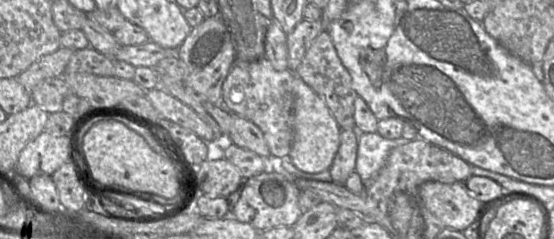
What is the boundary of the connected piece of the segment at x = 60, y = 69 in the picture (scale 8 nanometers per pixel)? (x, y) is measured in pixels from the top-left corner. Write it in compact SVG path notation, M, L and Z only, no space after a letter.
M60 47L32 63L17 76L18 81L31 95L33 88L42 80L62 76L74 50Z

